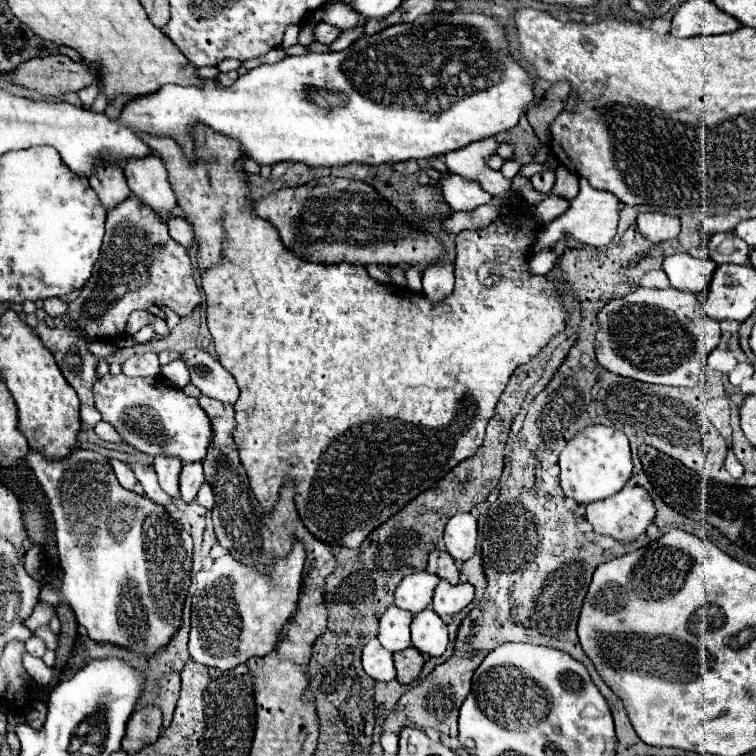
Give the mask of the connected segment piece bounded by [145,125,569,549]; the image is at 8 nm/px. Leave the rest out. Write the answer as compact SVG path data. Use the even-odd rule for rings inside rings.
M205 125L193 127L193 141L197 145L197 157L201 157L197 165L189 165L189 161L185 161L185 153L181 153L181 147L171 137L145 135L145 143L149 145L149 149L155 149L155 153L163 159L169 171L171 189L175 191L177 197L177 205L181 207L185 221L193 227L195 233L195 241L199 247L197 267L201 273L201 287L205 291L205 301L207 301L207 327L213 335L219 363L235 377L241 389L241 395L235 403L237 425L235 425L233 439L239 451L239 459L247 471L249 485L257 501L261 503L261 507L271 513L279 499L279 489L287 481L291 481L295 485L297 513L303 525L309 529L309 533L313 533L313 537L319 537L319 541L327 545L337 543L347 549L357 549L373 529L381 527L389 517L401 511L419 493L431 489L455 465L459 465L461 461L477 453L477 449L485 439L485 427L495 415L495 405L499 401L499 395L507 387L513 371L519 365L533 359L551 341L553 335L565 329L565 323L569 321L569 311L559 299L559 289L563 289L561 283L551 281L547 275L529 273L531 243L535 241L543 223L539 221L539 217L533 215L533 205L527 203L521 195L509 197L505 207L501 209L501 215L491 225L475 231L467 229L457 235L453 293L441 301L429 301L423 293L401 291L407 287L399 287L395 283L381 285L379 281L373 281L373 277L369 277L363 265L321 265L321 263L309 263L289 253L289 249L285 249L285 245L281 243L277 229L273 229L269 221L259 219L253 213L253 199L249 191L247 173L239 169L239 161L243 159L241 145L237 145L237 141L229 141L229 137L221 137L219 133L205 129Z

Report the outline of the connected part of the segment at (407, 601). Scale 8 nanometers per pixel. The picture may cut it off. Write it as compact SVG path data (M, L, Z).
M427 571L407 575L405 581L401 581L395 591L395 605L411 613L419 613L427 609L437 583L439 583L439 577Z

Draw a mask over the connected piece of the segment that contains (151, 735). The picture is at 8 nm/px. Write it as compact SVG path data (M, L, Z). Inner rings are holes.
M143 707L135 711L127 721L127 731L123 737L123 749L135 753L149 743L155 743L161 729L161 711L159 707Z

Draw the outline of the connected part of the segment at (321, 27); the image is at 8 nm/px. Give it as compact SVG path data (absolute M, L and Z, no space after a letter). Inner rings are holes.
M319 23L313 29L313 37L315 37L315 41L329 45L339 37L339 29L335 29L333 25L327 25L327 23Z

